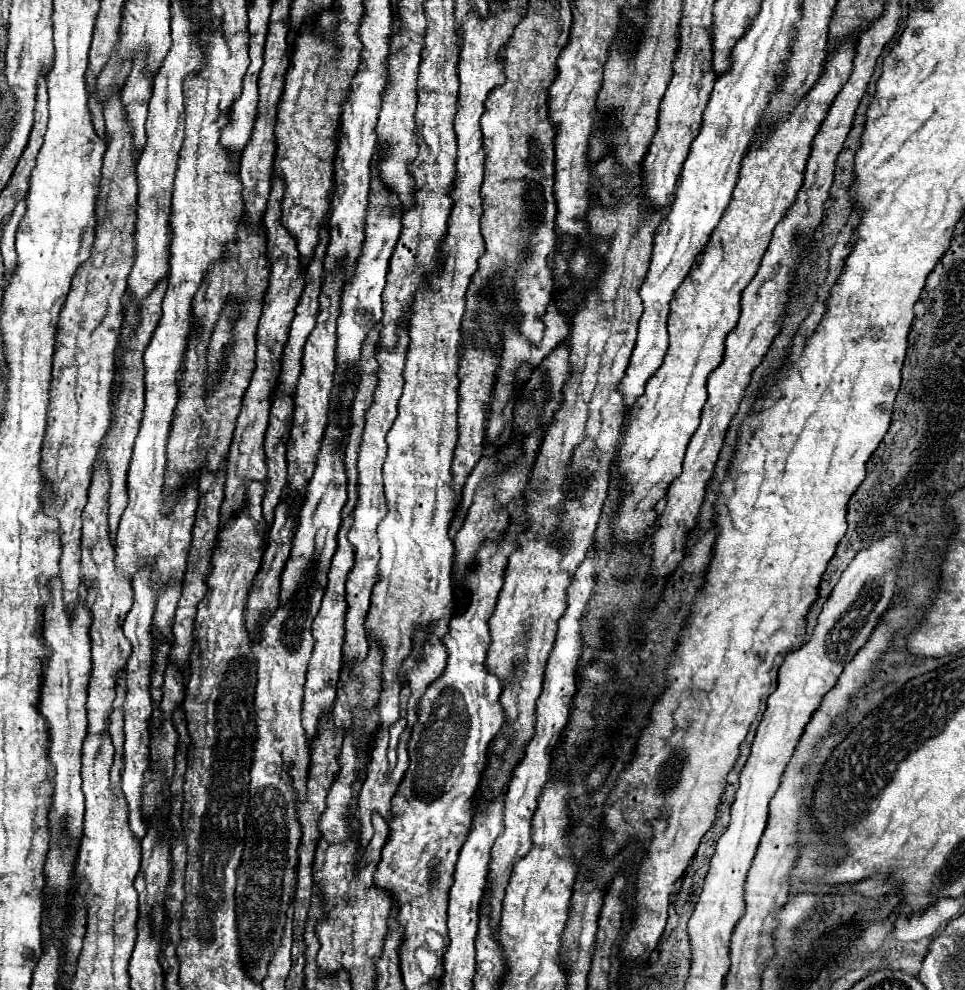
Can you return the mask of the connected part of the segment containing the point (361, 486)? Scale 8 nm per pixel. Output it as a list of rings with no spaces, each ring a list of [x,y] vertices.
[[[399,330],[399,344],[395,350],[377,350],[377,362],[379,362],[379,384],[373,394],[373,404],[367,410],[367,424],[363,430],[363,442],[359,450],[359,480],[357,480],[357,506],[353,510],[353,526],[349,530],[349,542],[355,546],[355,566],[347,576],[347,616],[345,616],[345,644],[343,644],[343,662],[355,660],[367,654],[367,640],[365,640],[365,616],[371,602],[371,588],[375,584],[377,576],[377,562],[379,562],[379,538],[377,538],[377,526],[383,520],[387,512],[387,502],[383,496],[383,462],[387,456],[387,442],[385,436],[391,430],[391,424],[397,416],[397,402],[403,388],[403,366],[405,366],[405,354],[409,346],[409,334],[407,330]]]

